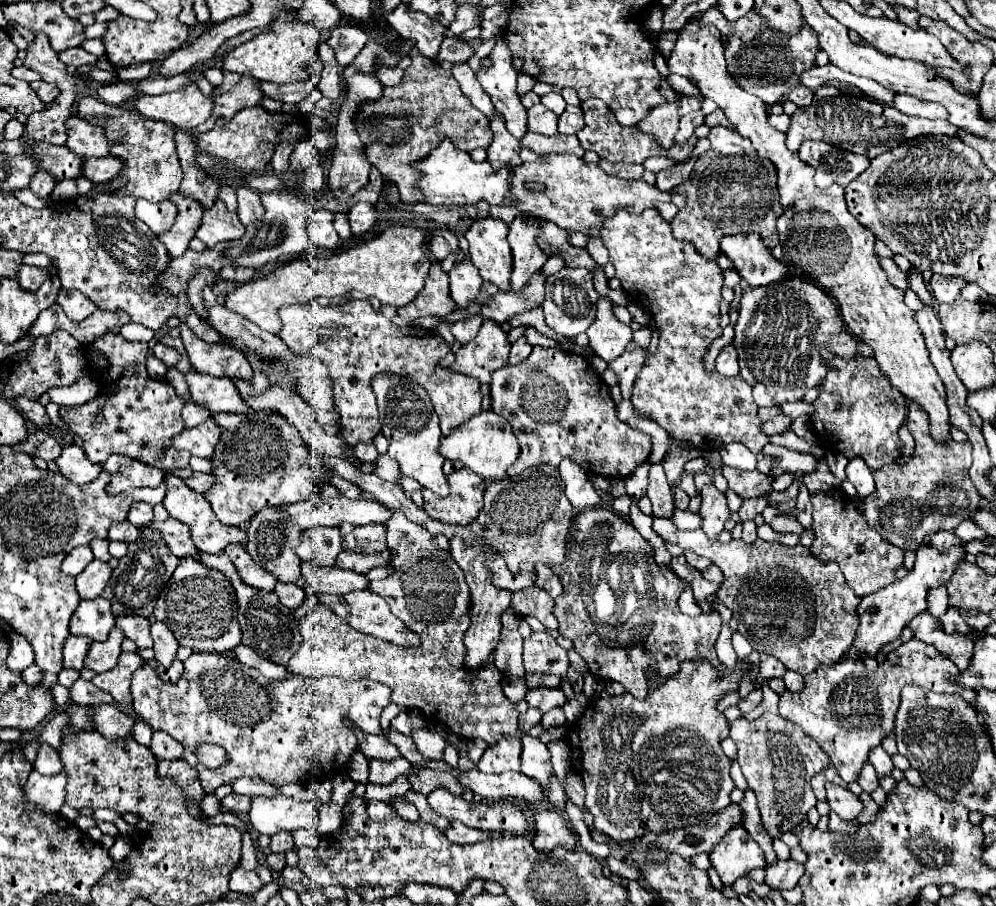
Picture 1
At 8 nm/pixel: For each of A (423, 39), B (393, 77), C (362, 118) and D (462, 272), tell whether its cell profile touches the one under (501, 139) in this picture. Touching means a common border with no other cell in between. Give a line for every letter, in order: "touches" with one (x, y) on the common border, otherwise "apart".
A: apart
B: apart
C: touches (492, 133)
D: apart

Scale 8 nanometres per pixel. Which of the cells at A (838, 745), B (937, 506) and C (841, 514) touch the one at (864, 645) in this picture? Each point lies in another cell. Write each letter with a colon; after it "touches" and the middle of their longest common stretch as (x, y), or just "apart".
A: touches (852, 659)
B: touches (929, 534)
C: touches (878, 590)

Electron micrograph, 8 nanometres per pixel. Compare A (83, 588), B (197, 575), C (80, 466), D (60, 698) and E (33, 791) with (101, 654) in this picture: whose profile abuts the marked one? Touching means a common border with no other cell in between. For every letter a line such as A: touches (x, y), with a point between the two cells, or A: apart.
A: apart
B: apart
C: apart
D: apart
E: apart

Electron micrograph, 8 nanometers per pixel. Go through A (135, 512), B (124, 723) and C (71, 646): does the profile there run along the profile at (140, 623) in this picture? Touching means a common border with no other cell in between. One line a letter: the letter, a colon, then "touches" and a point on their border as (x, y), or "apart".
A: apart
B: apart
C: apart

